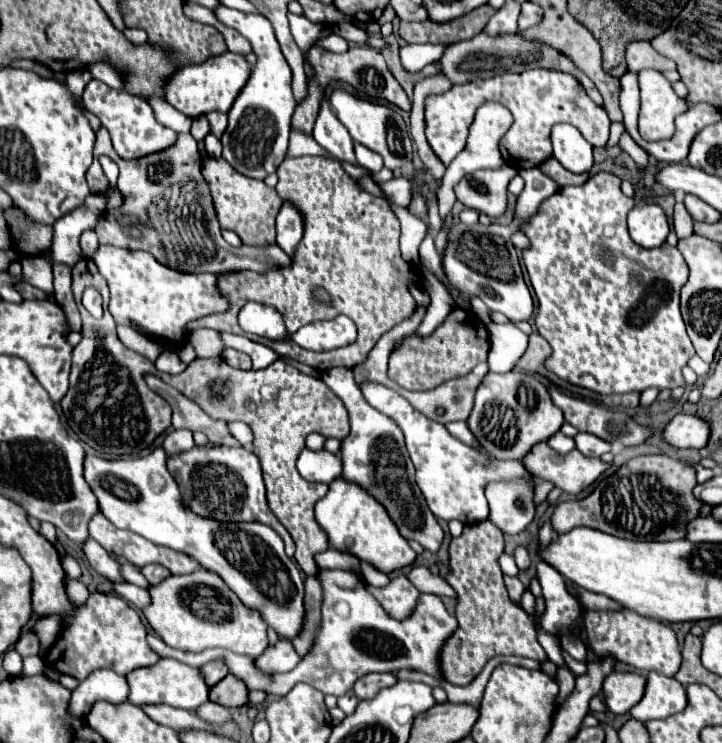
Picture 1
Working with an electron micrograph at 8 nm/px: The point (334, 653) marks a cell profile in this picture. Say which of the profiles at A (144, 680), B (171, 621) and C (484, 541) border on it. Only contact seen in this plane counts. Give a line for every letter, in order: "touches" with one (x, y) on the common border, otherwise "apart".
A: touches (181, 662)
B: touches (202, 649)
C: touches (444, 645)

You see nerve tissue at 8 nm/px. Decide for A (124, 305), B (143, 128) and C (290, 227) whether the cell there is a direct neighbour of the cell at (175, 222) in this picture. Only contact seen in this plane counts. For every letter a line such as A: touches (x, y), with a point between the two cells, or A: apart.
A: touches (157, 260)
B: touches (135, 158)
C: touches (283, 250)

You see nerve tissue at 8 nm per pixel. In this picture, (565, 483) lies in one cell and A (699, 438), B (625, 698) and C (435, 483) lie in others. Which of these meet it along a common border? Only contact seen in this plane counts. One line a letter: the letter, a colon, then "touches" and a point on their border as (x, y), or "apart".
A: apart
B: apart
C: touches (526, 468)

